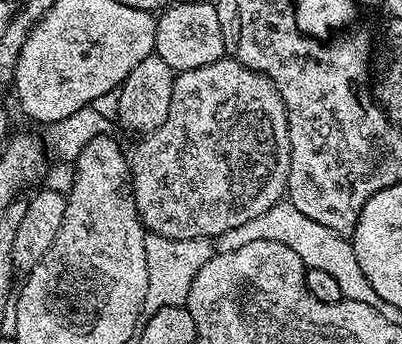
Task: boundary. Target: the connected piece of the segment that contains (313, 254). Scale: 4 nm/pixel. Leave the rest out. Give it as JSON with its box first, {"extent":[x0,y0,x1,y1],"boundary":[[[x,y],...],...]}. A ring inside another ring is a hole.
{"extent":[214,200,381,307],"boundary":[[[281,200],[270,208],[266,208],[266,212],[262,212],[262,216],[254,216],[254,220],[246,220],[246,224],[241,224],[238,228],[226,228],[226,232],[222,232],[214,239],[214,246],[219,253],[225,254],[234,252],[254,240],[285,242],[290,248],[294,248],[294,252],[298,252],[305,267],[322,268],[326,272],[330,272],[330,276],[334,276],[334,280],[338,280],[347,301],[361,302],[374,307],[381,305],[378,292],[374,292],[374,288],[370,288],[370,280],[366,280],[366,276],[358,264],[358,256],[354,256],[351,241],[345,235],[334,232],[323,224],[318,224],[318,220],[310,220],[310,216],[302,216],[302,212],[298,212],[298,208],[294,208],[292,202]]]}

